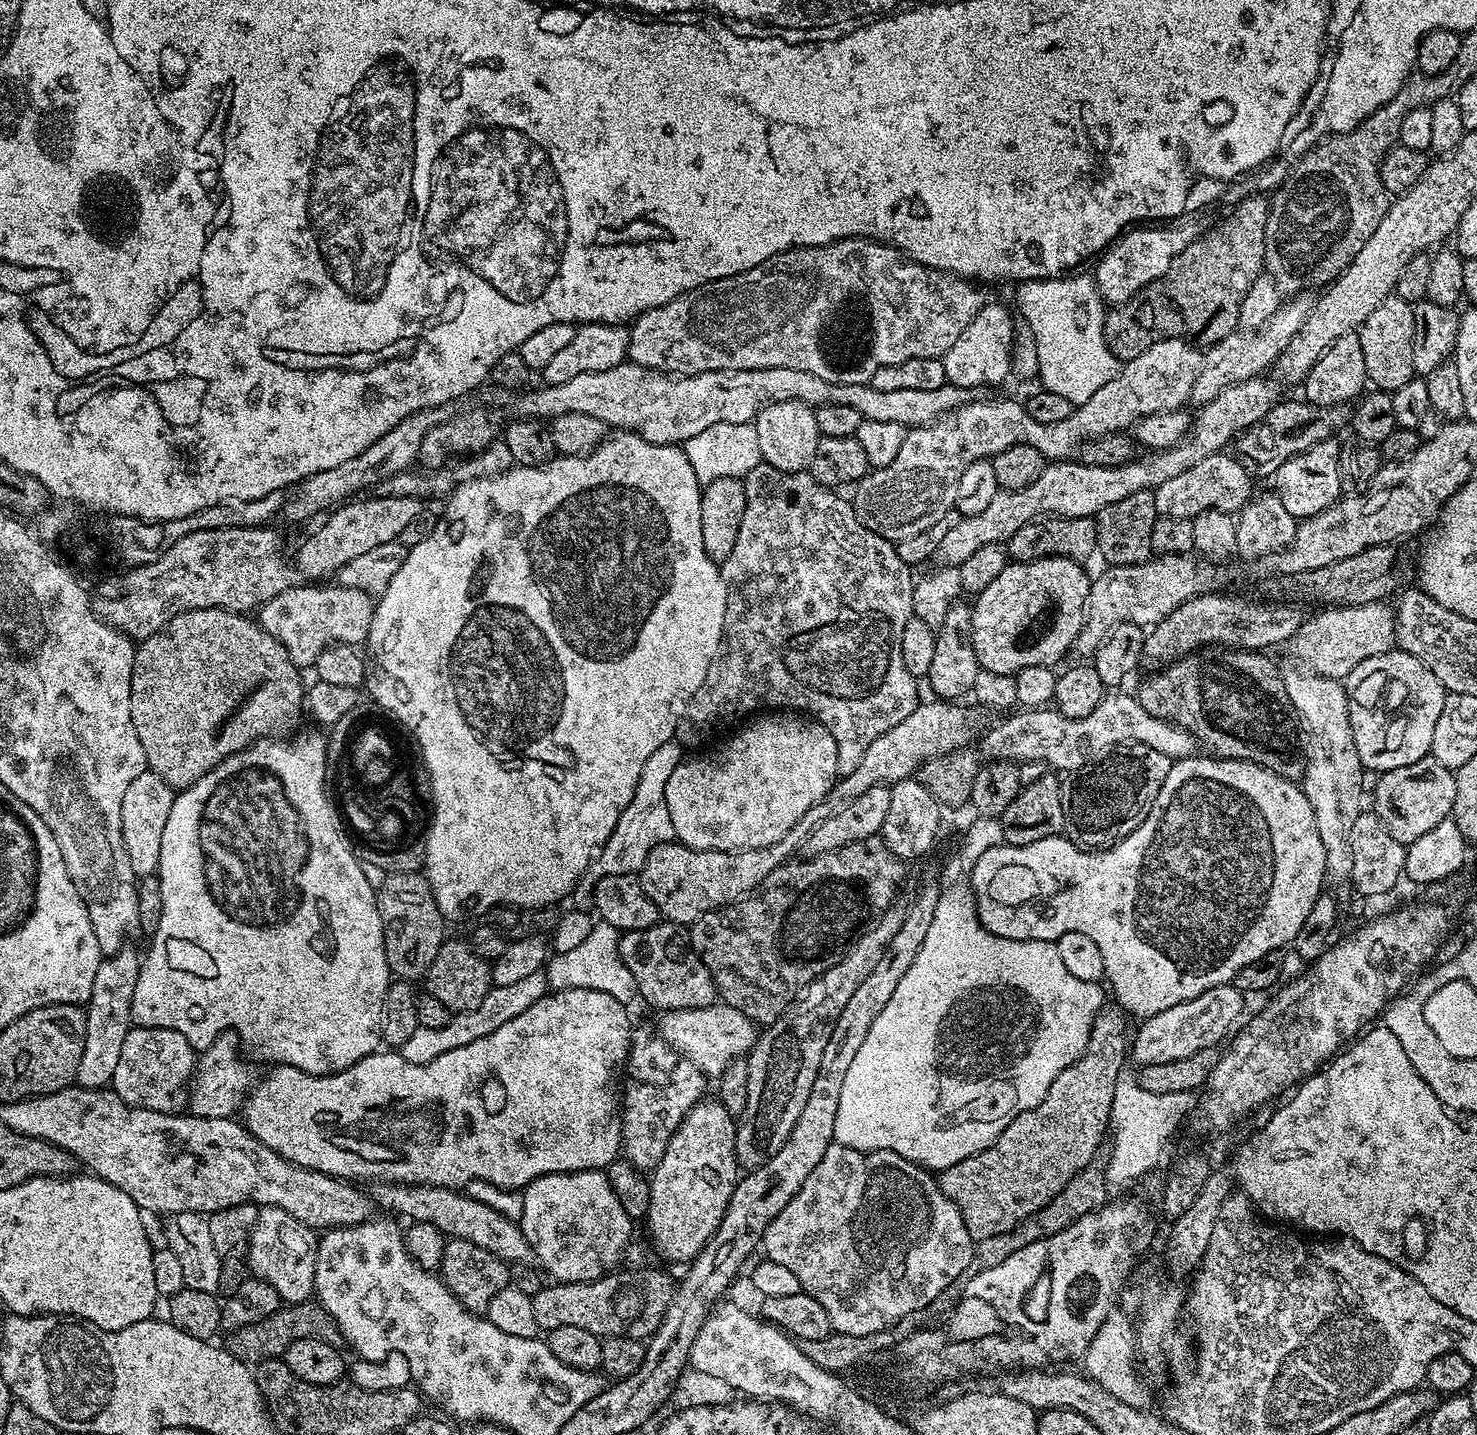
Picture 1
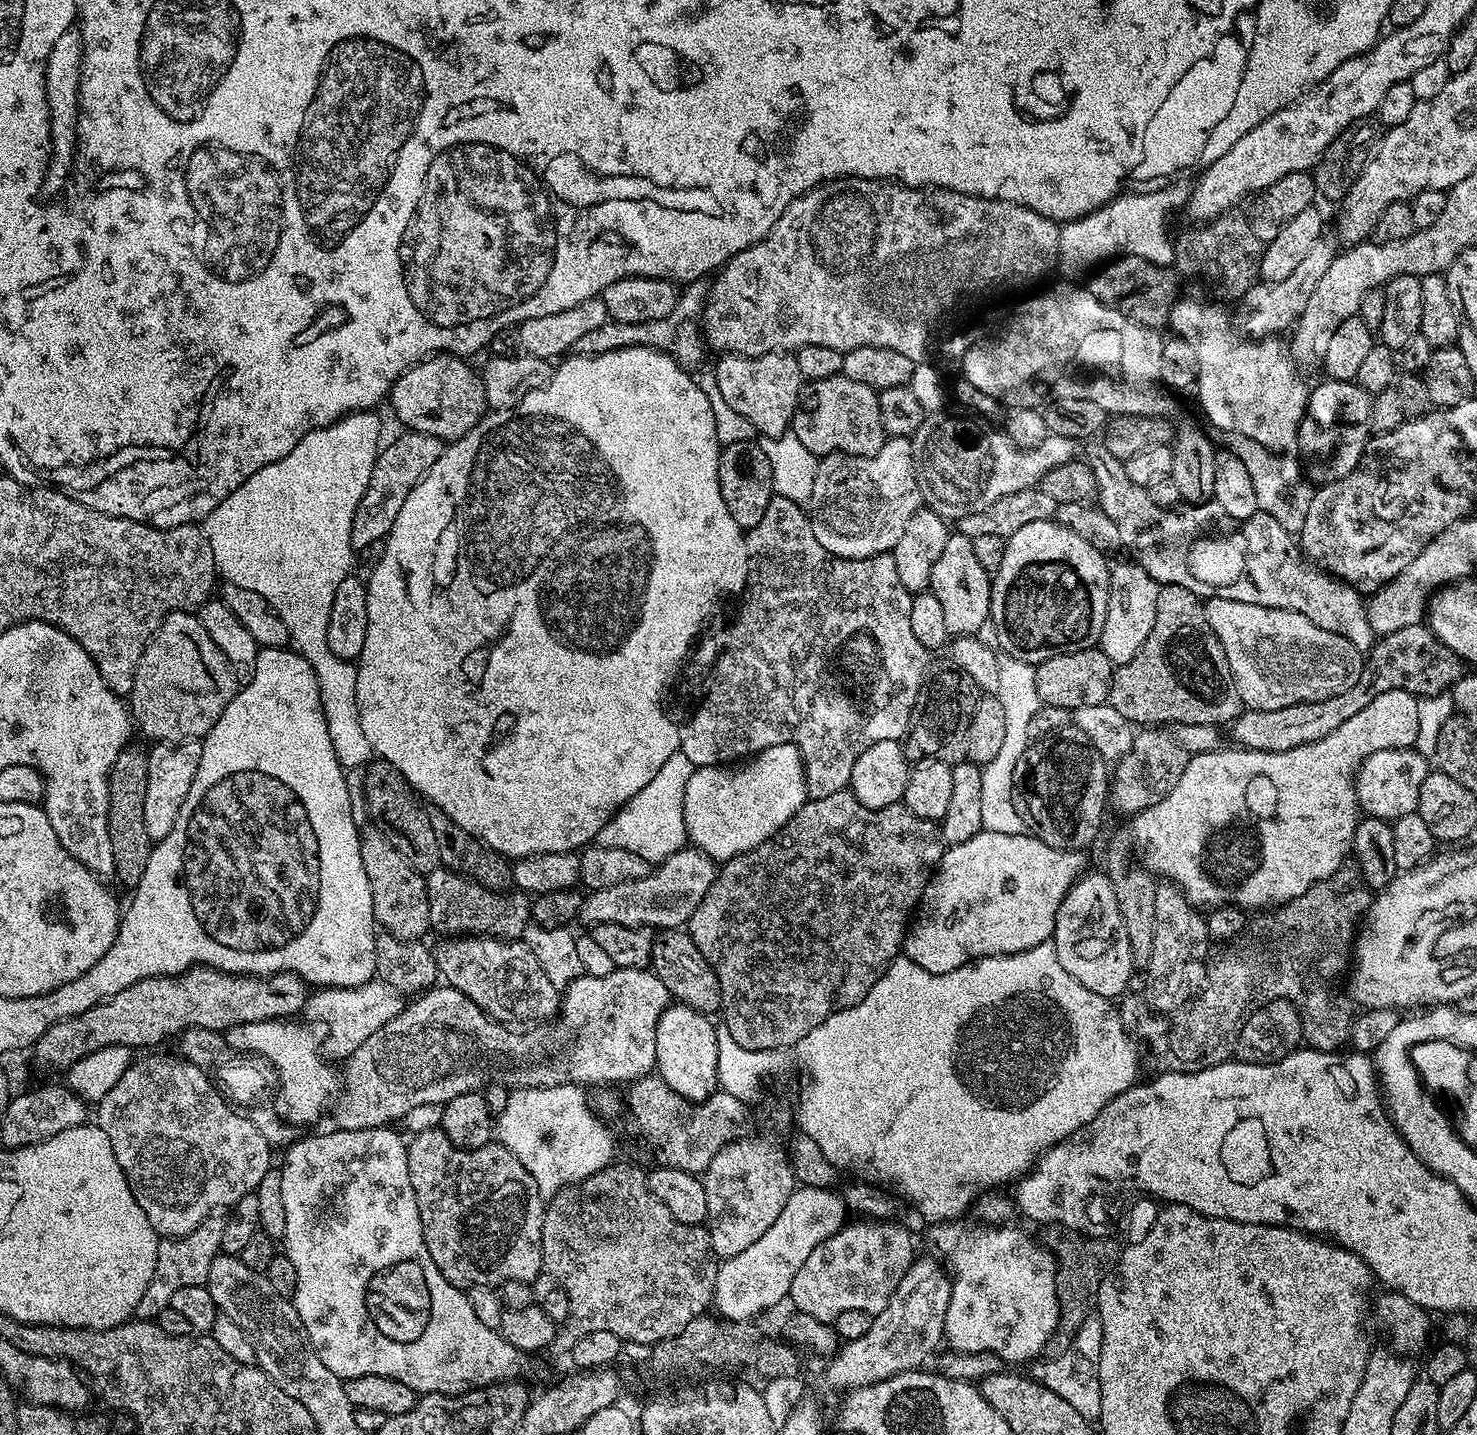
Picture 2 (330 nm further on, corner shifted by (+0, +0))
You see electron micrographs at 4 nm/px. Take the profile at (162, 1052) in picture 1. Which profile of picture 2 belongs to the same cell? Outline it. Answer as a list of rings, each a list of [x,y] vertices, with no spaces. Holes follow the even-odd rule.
[[[148,1056],[145,1060],[137,1059],[128,1067],[126,1074],[122,1074],[122,1078],[118,1078],[118,1083],[110,1089],[110,1094],[106,1094],[106,1098],[102,1098],[98,1102],[97,1110],[94,1116],[98,1121],[100,1129],[106,1134],[106,1138],[110,1138],[110,1150],[114,1150],[114,1158],[118,1158],[118,1166],[122,1166],[122,1174],[126,1174],[130,1190],[134,1194],[134,1198],[138,1202],[138,1206],[142,1206],[142,1210],[146,1214],[146,1218],[150,1218],[150,1226],[154,1226],[157,1236],[161,1238],[175,1238],[185,1236],[200,1225],[203,1220],[208,1219],[217,1210],[227,1210],[233,1204],[238,1203],[243,1196],[255,1192],[256,1188],[262,1182],[262,1178],[266,1178],[266,1174],[273,1171],[272,1152],[273,1145],[262,1136],[258,1127],[252,1122],[247,1115],[237,1110],[222,1095],[221,1089],[216,1088],[208,1081],[208,1076],[200,1064],[190,1064],[183,1058],[175,1058],[171,1060],[168,1056]]]

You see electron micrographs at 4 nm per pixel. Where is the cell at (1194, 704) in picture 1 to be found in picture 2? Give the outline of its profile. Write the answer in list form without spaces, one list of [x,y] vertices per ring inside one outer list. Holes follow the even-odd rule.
[[[1182,586],[1161,587],[1150,638],[1130,662],[1113,671],[1108,703],[1133,726],[1228,726],[1245,711],[1226,650],[1206,622],[1201,597]]]

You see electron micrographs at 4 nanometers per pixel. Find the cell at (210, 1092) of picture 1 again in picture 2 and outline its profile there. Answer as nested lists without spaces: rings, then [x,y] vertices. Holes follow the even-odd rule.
[[[373,978],[353,988],[320,988],[313,991],[302,1016],[305,1021],[313,1020],[308,1022],[321,1024],[328,1031],[322,1036],[323,1055],[329,1061],[343,1062],[350,1054],[354,1054],[354,1050],[358,1050],[358,1046],[362,1046],[362,1042],[366,1042],[366,1038],[370,1038],[370,1034],[374,1034],[374,1030],[382,1030],[390,1018],[397,1016],[405,1003],[405,997],[394,990],[394,986],[386,986],[386,982]]]

